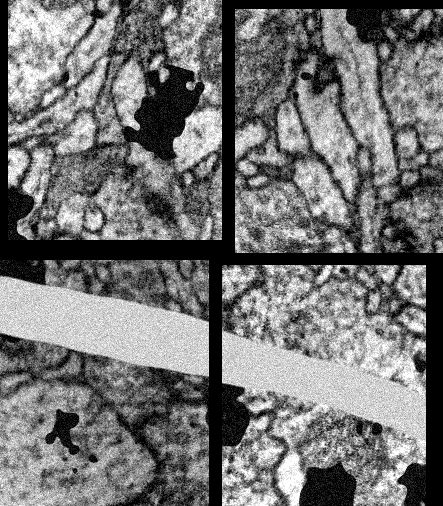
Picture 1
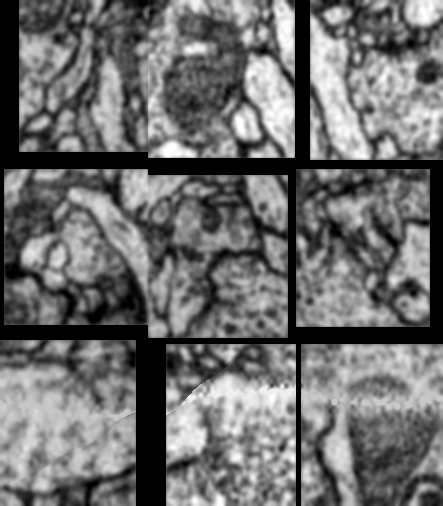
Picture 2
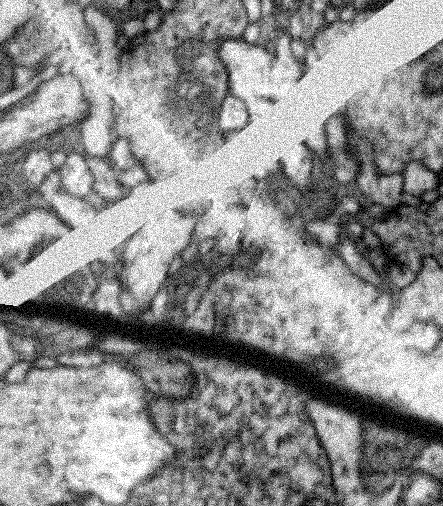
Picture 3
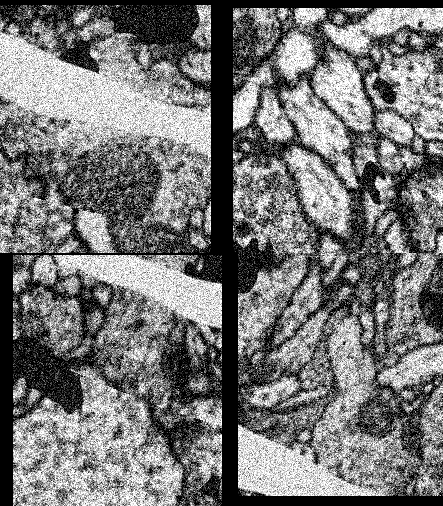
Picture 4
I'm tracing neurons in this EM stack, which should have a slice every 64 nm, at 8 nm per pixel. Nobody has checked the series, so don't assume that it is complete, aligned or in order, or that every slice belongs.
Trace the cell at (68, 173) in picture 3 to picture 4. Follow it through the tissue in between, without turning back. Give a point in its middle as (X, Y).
(263, 396)

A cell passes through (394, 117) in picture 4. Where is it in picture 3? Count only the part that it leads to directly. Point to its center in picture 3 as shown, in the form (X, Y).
(418, 180)

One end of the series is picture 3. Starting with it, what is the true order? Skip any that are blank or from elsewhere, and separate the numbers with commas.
3, 2, 1, 4

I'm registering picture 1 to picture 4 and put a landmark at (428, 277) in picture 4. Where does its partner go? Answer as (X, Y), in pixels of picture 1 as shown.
(202, 27)

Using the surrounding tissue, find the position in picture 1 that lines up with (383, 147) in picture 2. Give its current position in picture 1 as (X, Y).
(409, 143)

